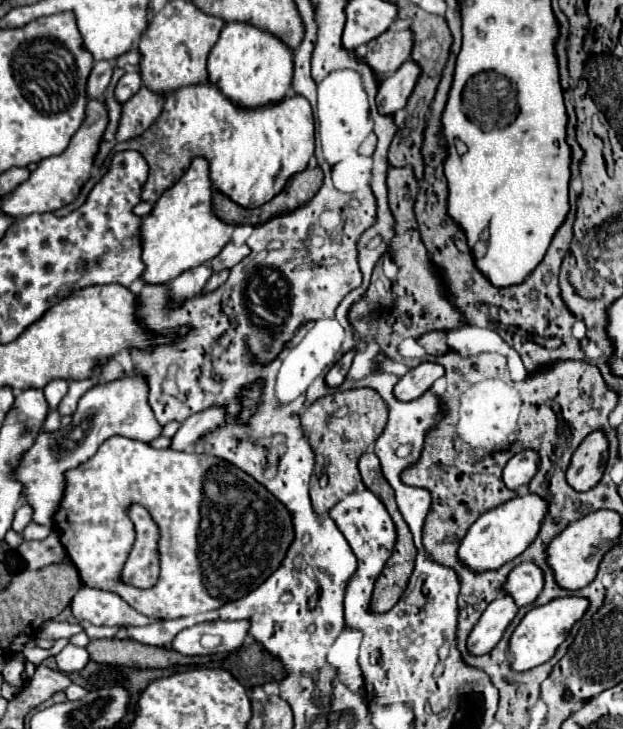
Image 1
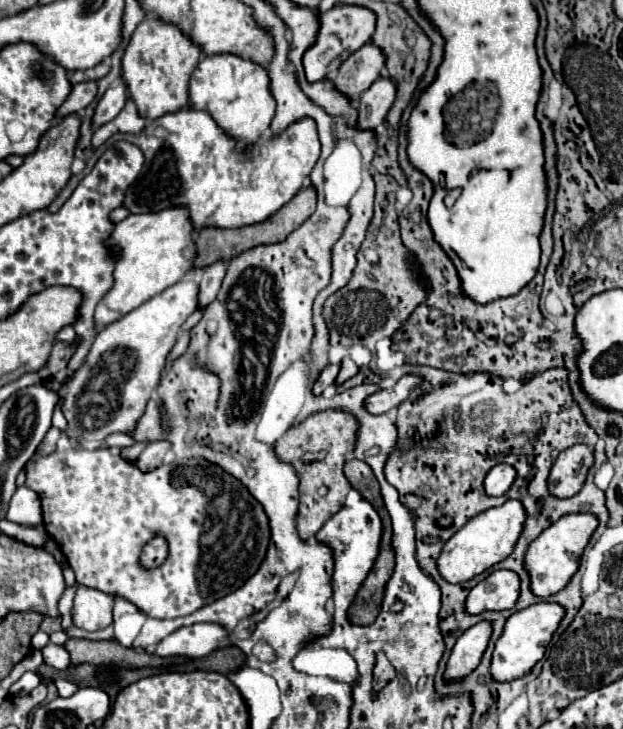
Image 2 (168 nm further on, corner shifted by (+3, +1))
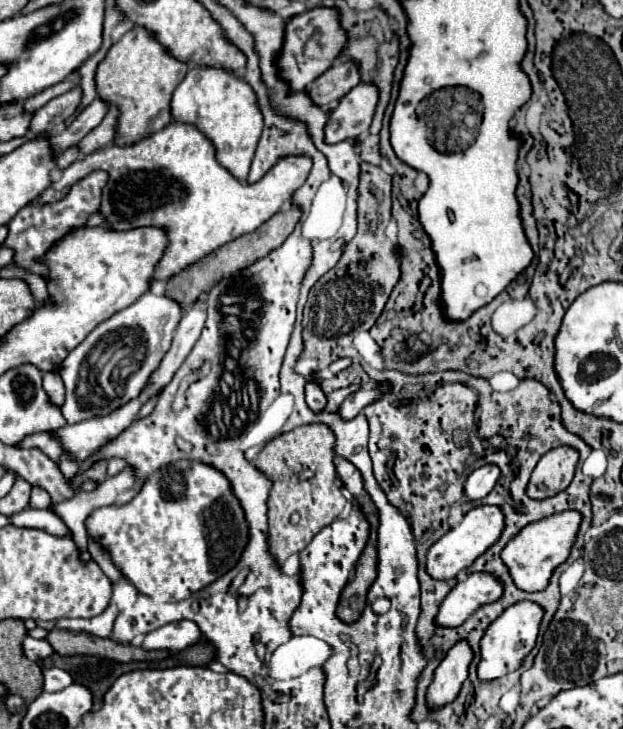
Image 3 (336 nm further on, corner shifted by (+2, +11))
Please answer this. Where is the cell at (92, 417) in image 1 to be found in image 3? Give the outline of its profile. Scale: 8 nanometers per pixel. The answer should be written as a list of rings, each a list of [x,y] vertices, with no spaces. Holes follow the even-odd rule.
[[[145,292],[137,302],[101,322],[75,350],[69,352],[59,368],[65,384],[65,404],[61,406],[65,420],[77,424],[95,416],[107,416],[115,408],[139,398],[171,346],[173,332],[183,312],[185,308],[175,298]]]

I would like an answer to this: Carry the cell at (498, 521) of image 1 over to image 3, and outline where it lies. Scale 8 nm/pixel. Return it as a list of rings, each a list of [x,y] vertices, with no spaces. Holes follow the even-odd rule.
[[[475,506],[471,508],[459,526],[451,528],[441,540],[437,540],[429,552],[427,552],[427,572],[435,578],[435,580],[449,580],[455,578],[461,570],[467,570],[483,552],[487,552],[487,548],[491,548],[495,544],[495,540],[499,540],[499,536],[503,534],[503,524],[505,524],[505,516],[503,510],[499,506]]]

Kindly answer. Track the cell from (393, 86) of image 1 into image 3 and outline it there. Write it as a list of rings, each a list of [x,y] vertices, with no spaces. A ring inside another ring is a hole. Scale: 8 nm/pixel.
[[[363,82],[357,84],[349,94],[345,94],[341,98],[339,106],[331,112],[329,122],[325,126],[325,142],[335,144],[335,142],[341,142],[345,138],[357,138],[361,132],[369,130],[377,102],[379,102],[379,88],[371,88],[371,84],[363,84]]]

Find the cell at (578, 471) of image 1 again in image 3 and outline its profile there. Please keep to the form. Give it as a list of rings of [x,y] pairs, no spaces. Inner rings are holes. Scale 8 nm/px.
[[[559,446],[549,450],[535,466],[527,486],[527,494],[535,500],[543,500],[563,492],[575,476],[577,460],[579,452],[571,446]]]

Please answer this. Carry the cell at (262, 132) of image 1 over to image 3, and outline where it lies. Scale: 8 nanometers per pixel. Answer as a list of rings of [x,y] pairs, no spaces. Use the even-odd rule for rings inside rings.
[[[169,122],[163,130],[137,140],[129,146],[109,144],[87,154],[63,170],[61,180],[53,182],[41,196],[41,202],[61,200],[69,188],[93,170],[107,170],[109,182],[103,190],[105,222],[117,230],[135,226],[163,226],[169,230],[169,246],[157,264],[155,280],[169,278],[205,254],[257,230],[277,214],[307,180],[311,170],[309,156],[283,156],[271,172],[255,184],[239,182],[215,160],[215,146],[195,124]]]

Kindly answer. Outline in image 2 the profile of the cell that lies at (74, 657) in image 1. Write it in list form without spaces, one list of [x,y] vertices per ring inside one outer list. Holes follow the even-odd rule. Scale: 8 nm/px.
[[[48,644],[44,646],[42,650],[42,658],[48,666],[52,668],[58,668],[58,670],[64,670],[70,666],[70,654],[66,654],[64,646],[56,646],[56,644]]]

